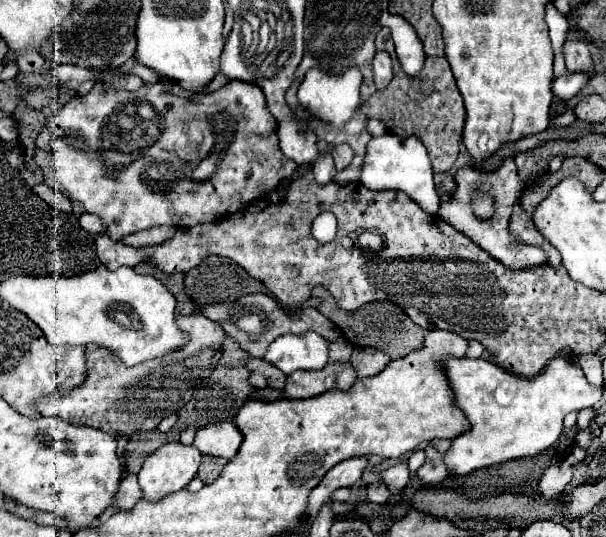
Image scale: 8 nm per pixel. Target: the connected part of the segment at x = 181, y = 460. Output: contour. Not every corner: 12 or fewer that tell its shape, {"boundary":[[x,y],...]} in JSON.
{"boundary":[[180,441],[144,459],[138,483],[146,499],[186,487],[202,453]]}

